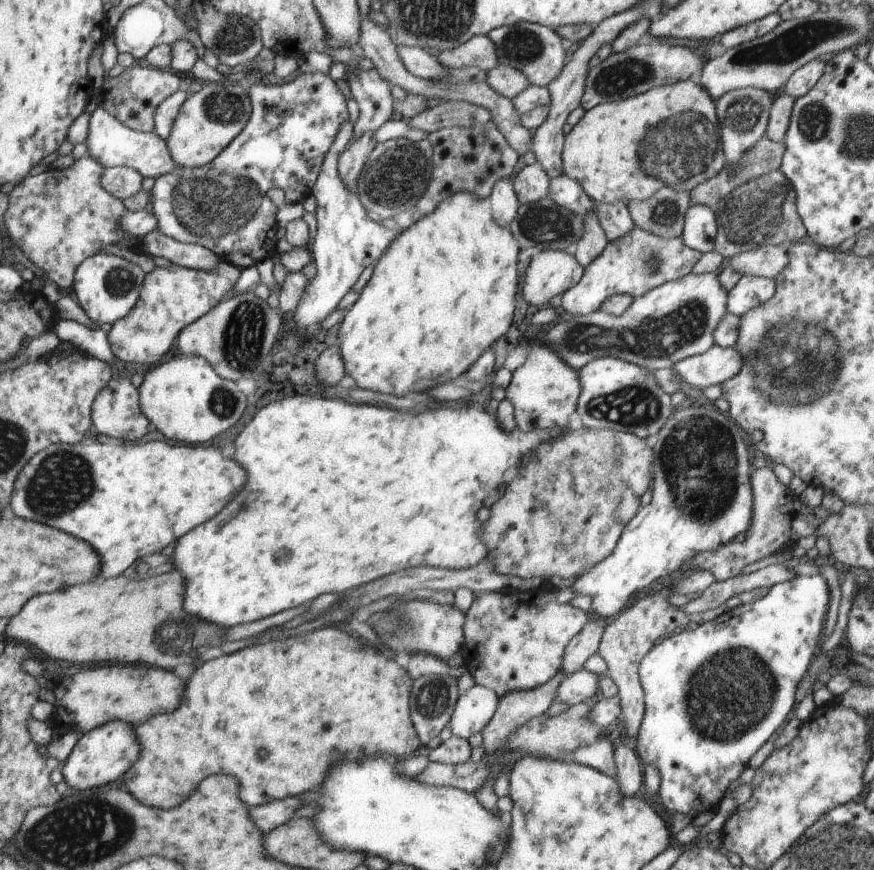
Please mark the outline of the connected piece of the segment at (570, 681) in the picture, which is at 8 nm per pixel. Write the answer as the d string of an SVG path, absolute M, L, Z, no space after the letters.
M584 668L566 676L558 687L555 702L564 702L568 706L578 703L593 703L600 698L599 675Z

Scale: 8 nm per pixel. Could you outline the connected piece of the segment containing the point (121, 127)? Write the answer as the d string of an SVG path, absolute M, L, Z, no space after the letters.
M97 107L90 116L89 138L85 142L88 156L105 167L130 167L139 170L142 176L158 178L160 174L172 172L176 165L170 156L165 140L154 132L138 132L116 120L102 107Z

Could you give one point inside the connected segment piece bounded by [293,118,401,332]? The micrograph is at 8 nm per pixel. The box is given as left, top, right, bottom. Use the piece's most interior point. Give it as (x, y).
(347, 240)

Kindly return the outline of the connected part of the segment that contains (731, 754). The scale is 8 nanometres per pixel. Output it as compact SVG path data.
M820 574L810 576L798 576L790 582L783 582L769 588L768 592L754 602L737 606L732 610L728 609L722 615L713 620L699 624L694 630L686 628L680 633L674 633L668 638L661 639L654 645L639 666L639 678L644 690L645 712L638 730L637 738L633 741L633 747L637 752L642 764L654 764L660 772L659 794L660 802L666 810L675 814L692 815L693 817L708 812L720 805L726 790L730 784L740 778L740 774L746 770L748 761L753 754L756 754L763 744L766 744L776 730L782 728L788 714L794 709L796 700L794 698L798 682L804 678L812 658L820 652L820 636L825 631L826 612L830 600L830 588L827 580Z

